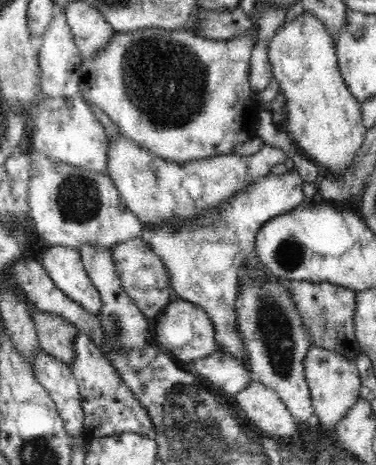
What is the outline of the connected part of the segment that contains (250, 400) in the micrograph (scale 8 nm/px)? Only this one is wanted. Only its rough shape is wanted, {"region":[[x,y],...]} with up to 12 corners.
{"region":[[252,381],[234,398],[267,436],[297,430],[275,391]]}

